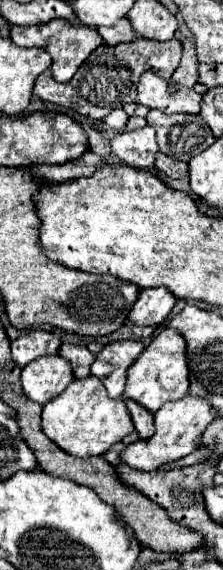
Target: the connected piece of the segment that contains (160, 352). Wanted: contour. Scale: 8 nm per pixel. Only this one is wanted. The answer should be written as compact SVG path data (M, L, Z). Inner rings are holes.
M162 329L152 343L142 351L136 363L128 369L128 381L124 389L126 399L138 401L148 411L156 413L164 403L182 399L188 393L190 379L188 379L188 361L186 361L186 339L178 335L176 329Z

